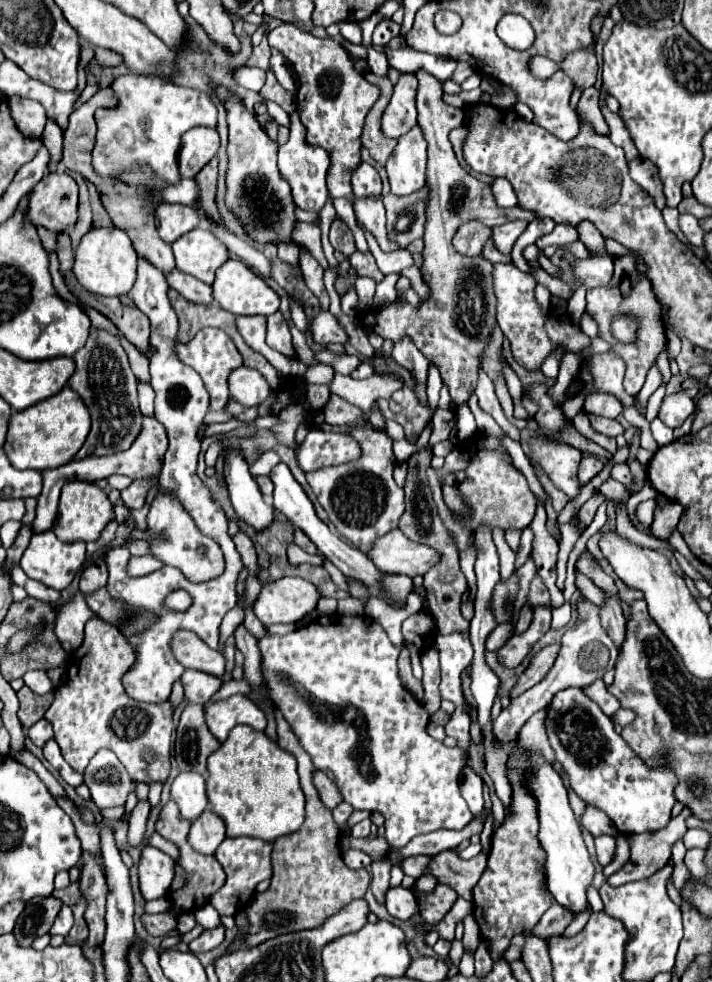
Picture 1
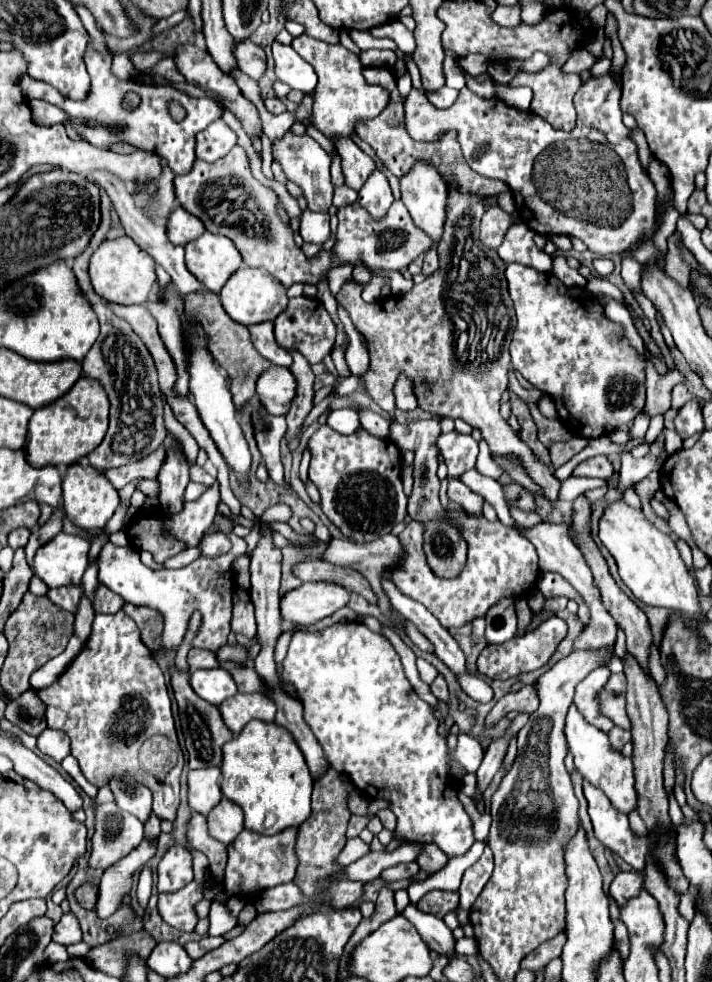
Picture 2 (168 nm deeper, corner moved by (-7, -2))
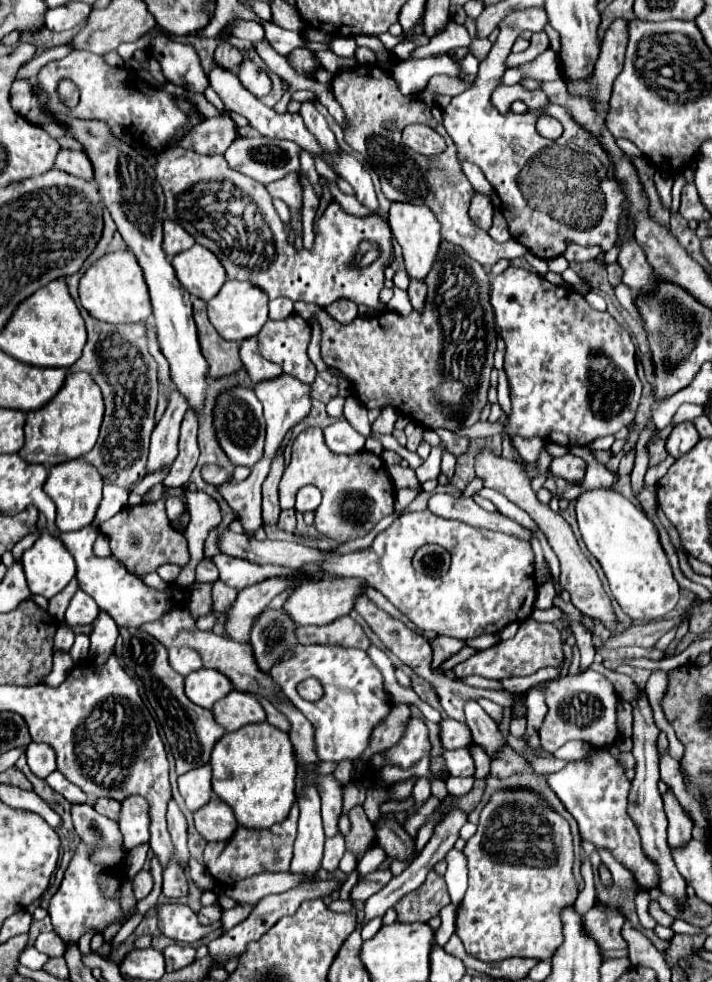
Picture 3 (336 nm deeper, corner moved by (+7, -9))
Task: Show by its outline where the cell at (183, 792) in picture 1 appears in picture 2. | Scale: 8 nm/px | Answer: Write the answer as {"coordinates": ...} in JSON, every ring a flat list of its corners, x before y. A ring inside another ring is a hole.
{"coordinates":[[203,768,203,770,191,770,187,776,189,786,189,806,199,812,207,814,211,808,219,804,223,798,219,788,221,770,219,768]]}

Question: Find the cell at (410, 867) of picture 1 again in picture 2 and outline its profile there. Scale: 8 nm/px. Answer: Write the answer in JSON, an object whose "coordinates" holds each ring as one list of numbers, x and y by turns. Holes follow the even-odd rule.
{"coordinates":[[409,862,409,864,399,864,399,866,395,866,395,868,389,868,387,872,383,872,383,880,387,882,387,884,399,884,399,882,403,882,403,880,411,880,413,876,417,876,419,874,419,864,417,862]]}

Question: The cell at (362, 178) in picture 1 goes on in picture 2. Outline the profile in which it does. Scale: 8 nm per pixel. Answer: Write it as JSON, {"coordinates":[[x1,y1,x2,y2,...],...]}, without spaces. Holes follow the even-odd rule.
{"coordinates":[[339,138,337,150,339,150,339,156,343,160,345,184,353,190,361,190,361,186,367,182,367,178,375,170,373,158,369,158,353,140]]}

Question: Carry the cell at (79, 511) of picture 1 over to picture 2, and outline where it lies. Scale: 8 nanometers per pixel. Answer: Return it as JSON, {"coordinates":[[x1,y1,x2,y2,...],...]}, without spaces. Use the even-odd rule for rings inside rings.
{"coordinates":[[73,464,67,470,61,486,63,486,63,508,65,508,65,514,77,528,83,528,83,530,105,528,107,520,115,514,115,510,119,506,117,490,111,486,111,482,107,482,103,472,99,472,99,470,91,468,91,466]]}

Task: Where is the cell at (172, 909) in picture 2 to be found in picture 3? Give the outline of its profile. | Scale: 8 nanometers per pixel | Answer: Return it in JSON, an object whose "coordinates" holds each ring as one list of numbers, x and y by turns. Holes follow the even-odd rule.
{"coordinates":[[177,903,163,905,157,917,159,917,159,929,163,931,163,935,179,943,197,943,223,925,221,921,215,921,211,925,201,925,197,915,187,905,177,905]]}

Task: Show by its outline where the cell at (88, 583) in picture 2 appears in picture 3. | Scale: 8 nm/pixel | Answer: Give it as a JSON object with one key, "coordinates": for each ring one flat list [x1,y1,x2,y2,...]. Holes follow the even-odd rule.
{"coordinates":[[77,591,75,597,71,599,69,607,67,607,67,613,65,613,65,619,71,623,71,625,89,625,97,619,99,615,99,607,93,599,89,599,89,595]]}

